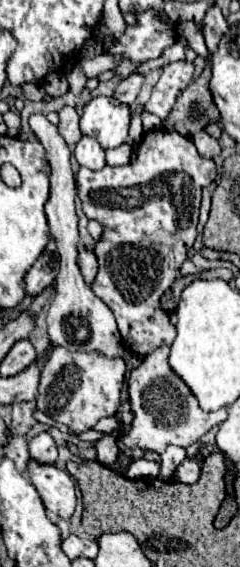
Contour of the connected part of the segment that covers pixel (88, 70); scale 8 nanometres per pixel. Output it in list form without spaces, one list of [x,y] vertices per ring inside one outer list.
[[[95,56],[93,60],[81,58],[81,68],[87,78],[93,78],[105,70],[113,70],[121,62],[119,56]]]

